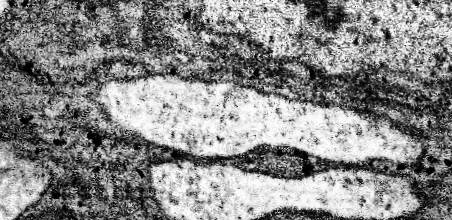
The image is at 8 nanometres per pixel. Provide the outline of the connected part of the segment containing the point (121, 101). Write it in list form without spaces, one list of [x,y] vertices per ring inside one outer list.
[[[152,74],[136,80],[108,82],[96,94],[90,96],[98,104],[102,104],[110,122],[120,122],[126,128],[136,128],[136,134],[146,142],[182,152],[186,158],[238,158],[256,150],[260,146],[278,148],[280,142],[286,146],[316,156],[326,162],[348,162],[348,160],[390,160],[402,164],[418,164],[424,156],[426,144],[422,138],[426,134],[414,132],[406,124],[396,124],[386,116],[374,116],[348,106],[334,104],[314,104],[304,100],[288,100],[278,94],[266,94],[252,86],[242,86],[236,82],[214,82],[214,80],[188,80],[174,74]]]

